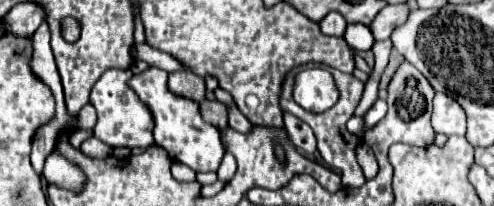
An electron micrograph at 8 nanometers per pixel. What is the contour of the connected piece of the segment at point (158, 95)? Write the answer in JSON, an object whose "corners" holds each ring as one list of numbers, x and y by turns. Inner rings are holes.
{"corners":[[148,67,146,71,130,79,130,87,136,91,140,99,144,99,144,103,150,105,150,111,154,115,154,125,156,125,154,141,168,151,172,161,184,163,196,173,198,171,218,171,220,161,224,157,220,131,216,131,214,125,208,125,202,121,196,101,176,95,168,89,168,73,164,73,162,69]]}

